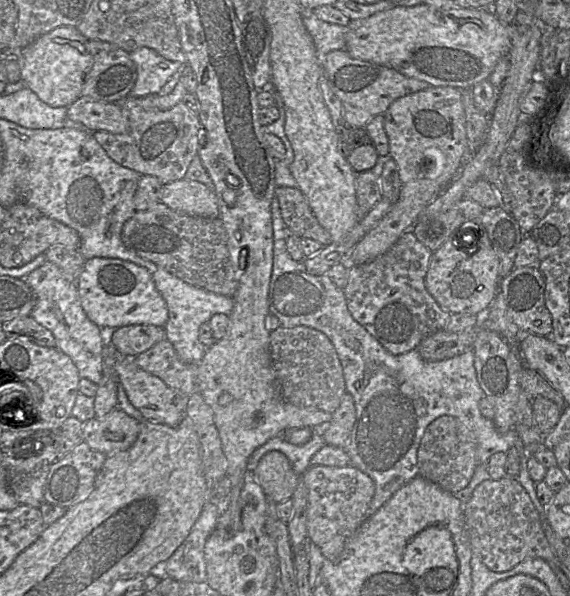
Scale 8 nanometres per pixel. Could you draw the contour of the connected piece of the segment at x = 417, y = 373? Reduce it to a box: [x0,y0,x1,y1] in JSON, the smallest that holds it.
[268,197,554,533]

